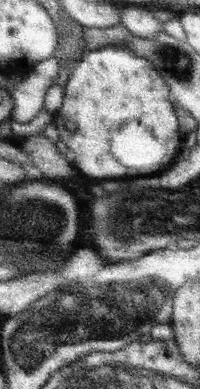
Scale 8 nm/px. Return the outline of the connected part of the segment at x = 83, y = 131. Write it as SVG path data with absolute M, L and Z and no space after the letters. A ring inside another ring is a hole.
M106 43L102 48L85 52L74 64L63 91L64 98L61 108L52 113L54 124L59 131L60 139L63 143L67 143L73 165L84 175L95 177L95 179L111 179L111 177L123 177L123 175L131 175L131 177L147 175L153 171L161 172L161 167L166 169L181 155L183 139L181 131L179 131L176 107L171 99L171 90L151 61L132 52L127 46ZM129 121L139 121L153 135L155 143L151 143L151 145L155 147L155 151L149 151L149 153L153 153L153 155L149 155L151 167L141 167L141 169L125 167L111 153L111 129L123 129Z

